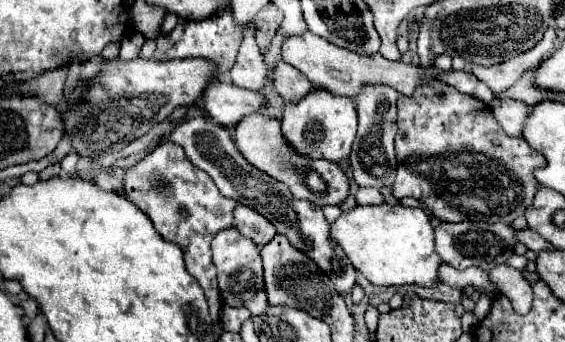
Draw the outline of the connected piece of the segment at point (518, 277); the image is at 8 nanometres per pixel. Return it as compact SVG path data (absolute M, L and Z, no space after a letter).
M498 264L488 272L490 280L498 286L498 290L512 302L512 308L519 315L526 315L532 307L533 292L528 280L520 270L510 268L508 264Z

